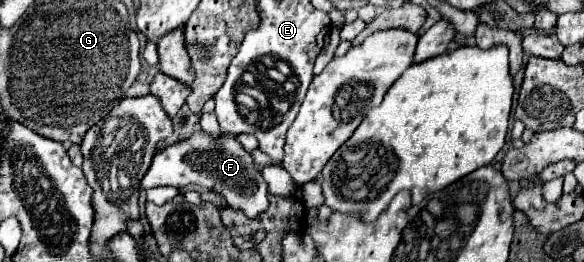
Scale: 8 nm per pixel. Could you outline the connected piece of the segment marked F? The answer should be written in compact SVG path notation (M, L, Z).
M198 131L182 143L156 151L150 169L142 177L142 189L162 187L162 185L172 185L172 187L204 185L208 189L214 189L218 195L222 195L228 201L228 205L242 209L248 217L256 217L268 207L268 197L266 197L268 189L260 175L260 169L252 163L250 153L244 151L242 145L228 135L220 139L212 139L204 131Z

